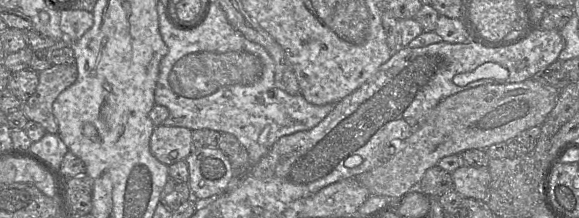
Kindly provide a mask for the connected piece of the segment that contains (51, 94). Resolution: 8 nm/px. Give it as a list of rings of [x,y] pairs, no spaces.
[[[76,61],[51,65],[38,72],[37,88],[23,101],[21,107],[28,120],[39,123],[47,133],[58,134],[59,126],[53,114],[53,104],[61,92],[75,83],[77,77]]]

